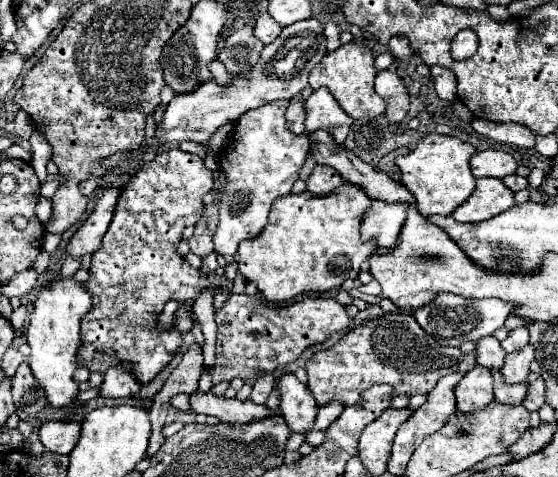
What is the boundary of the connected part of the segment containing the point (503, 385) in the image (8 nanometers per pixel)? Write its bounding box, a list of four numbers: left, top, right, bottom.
[491,368,529,404]

